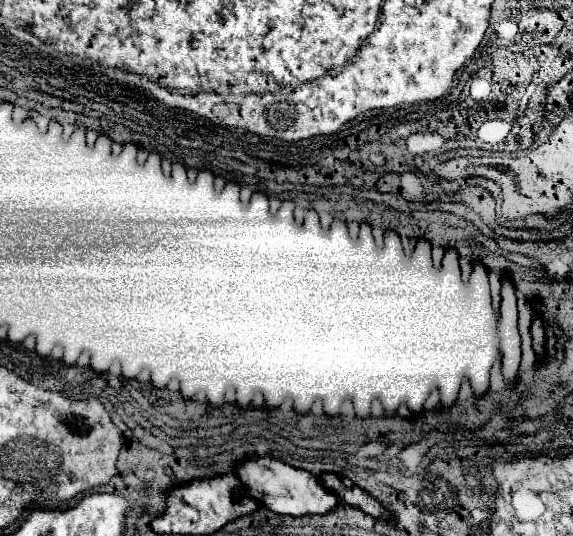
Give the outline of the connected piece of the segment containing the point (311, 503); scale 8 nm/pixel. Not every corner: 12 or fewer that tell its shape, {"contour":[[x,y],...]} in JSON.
{"contour":[[260,457],[238,467],[270,511],[326,515],[340,505],[318,475]]}

